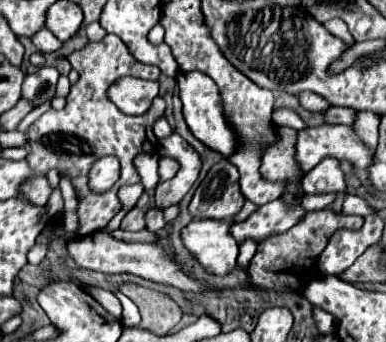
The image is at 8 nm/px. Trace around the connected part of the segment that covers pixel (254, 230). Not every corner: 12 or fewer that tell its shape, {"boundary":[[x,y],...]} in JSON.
{"boundary":[[277,199],[261,205],[241,223],[231,221],[237,243],[291,229],[303,207]]}

